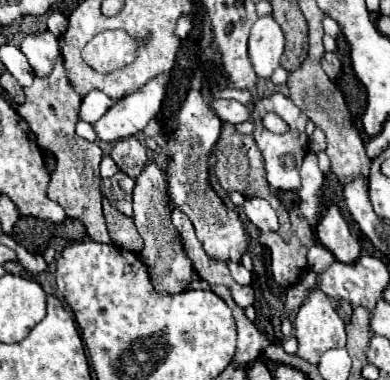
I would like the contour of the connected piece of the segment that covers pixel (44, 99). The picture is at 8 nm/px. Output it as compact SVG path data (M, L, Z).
M58 57L58 65L54 67L54 73L50 77L34 79L34 83L24 89L24 93L26 93L26 103L18 107L18 113L34 131L38 145L42 149L52 151L56 157L56 167L52 171L52 179L48 185L48 197L60 203L68 217L78 219L94 241L112 243L102 215L102 193L100 193L100 173L98 173L102 149L98 147L98 143L80 139L74 133L74 125L80 119L78 111L82 97L78 97L78 93L74 93L72 85L66 81L62 57Z

